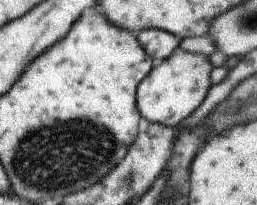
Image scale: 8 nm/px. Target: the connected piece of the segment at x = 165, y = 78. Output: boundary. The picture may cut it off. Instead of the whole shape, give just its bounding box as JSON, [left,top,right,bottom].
[137,51,215,127]

